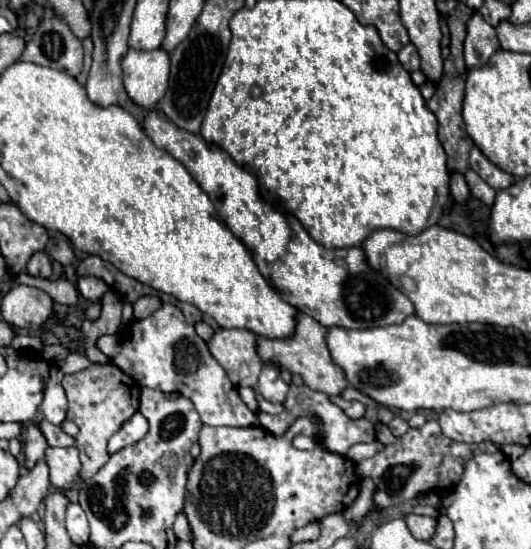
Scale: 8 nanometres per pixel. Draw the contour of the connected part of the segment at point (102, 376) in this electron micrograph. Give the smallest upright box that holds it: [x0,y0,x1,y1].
[62,364,140,480]

